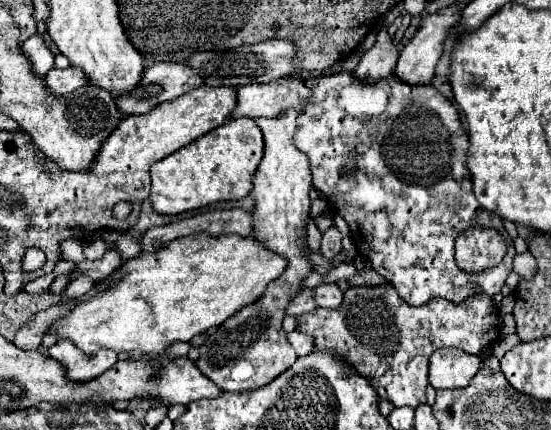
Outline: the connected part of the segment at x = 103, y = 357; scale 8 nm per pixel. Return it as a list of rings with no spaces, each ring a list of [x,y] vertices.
[[[59,340],[49,348],[49,356],[63,364],[65,378],[75,384],[85,384],[89,380],[95,380],[105,370],[115,366],[117,354],[111,350],[97,352],[95,356],[83,356],[71,342]]]

